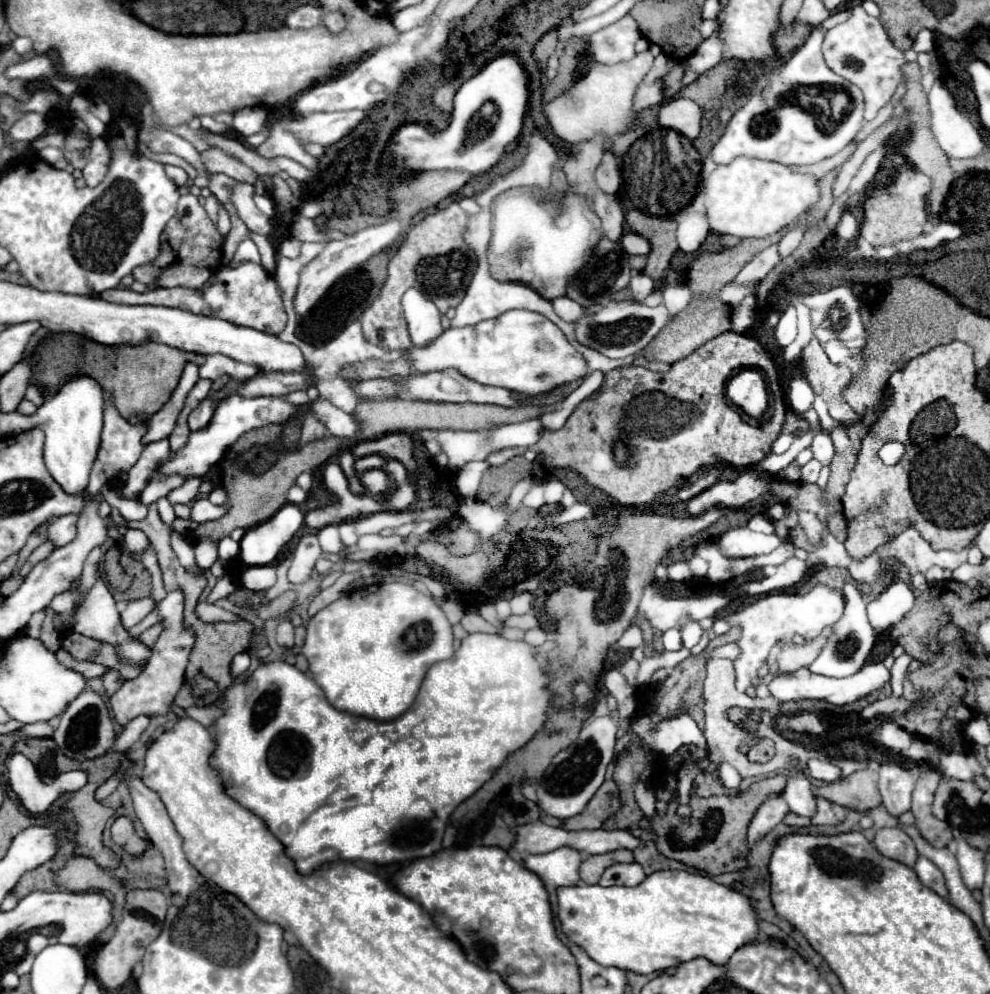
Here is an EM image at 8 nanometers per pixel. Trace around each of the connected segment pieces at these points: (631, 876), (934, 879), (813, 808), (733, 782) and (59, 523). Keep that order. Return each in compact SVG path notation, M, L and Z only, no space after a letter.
M617 863L617 865L611 865L599 885L601 887L613 887L613 885L619 885L619 887L637 887L641 881L645 879L645 873L641 869L639 863Z
M919 857L913 871L917 873L917 877L923 881L923 885L927 885L929 889L933 889L937 895L941 895L943 899L949 899L949 893L947 893L947 887L945 887L945 879L943 879L943 873L931 863L927 861L925 857Z
M791 769L791 777L781 795L787 801L791 813L809 817L809 819L817 813L817 803L815 803L815 797L811 795L811 783L801 769Z
M721 763L719 771L721 771L721 781L723 781L725 787L729 787L729 789L739 789L739 785L741 785L741 775L739 775L729 763Z
M63 515L63 517L53 519L53 521L49 523L49 527L47 527L47 537L49 537L57 547L71 543L71 541L77 537L77 529L75 529L77 519L79 519L77 515Z

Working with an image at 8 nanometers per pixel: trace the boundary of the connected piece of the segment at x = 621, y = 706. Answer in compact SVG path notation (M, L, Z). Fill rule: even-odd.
M617 669L605 671L605 675L603 675L603 687L617 701L617 713L619 713L619 719L617 719L617 727L619 727L617 739L621 739L621 737L625 737L629 733L631 719L633 719L633 713L637 709L635 687Z

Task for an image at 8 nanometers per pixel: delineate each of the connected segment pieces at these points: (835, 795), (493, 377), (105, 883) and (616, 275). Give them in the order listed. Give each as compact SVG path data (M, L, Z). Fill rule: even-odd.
M863 769L837 783L813 787L813 795L823 797L831 803L837 803L845 809L867 813L875 809L877 805L881 805L877 781L879 781L879 775L875 771Z
M507 311L495 319L481 321L475 327L463 327L463 329L447 329L437 337L427 349L409 349L413 371L415 373L429 373L439 371L447 367L459 369L465 377L483 383L483 385L495 385L495 387L507 387L511 391L527 393L527 395L539 395L555 389L557 385L571 383L579 377L585 377L585 363L583 357L579 357L577 351L571 349L563 333L547 321L539 313L527 313L527 311ZM573 365L579 365L579 371L571 371Z
M73 857L65 863L59 871L59 885L67 887L69 891L109 891L109 893L123 893L127 895L127 887L113 877L107 869L99 867L91 857Z
M601 237L601 241L595 245L589 261L583 265L583 269L567 283L567 297L577 301L579 305L597 305L611 299L613 293L623 291L629 287L631 281L631 267L629 267L629 255L623 251L619 243L609 241L607 237Z

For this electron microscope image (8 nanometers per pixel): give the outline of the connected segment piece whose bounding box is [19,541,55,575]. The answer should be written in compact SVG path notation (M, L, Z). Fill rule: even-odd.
M45 541L41 547L37 547L37 549L31 553L31 557L27 559L27 563L19 569L19 573L21 573L21 575L27 575L37 563L41 563L43 559L47 559L53 551L55 551L55 545L53 545L51 541Z

